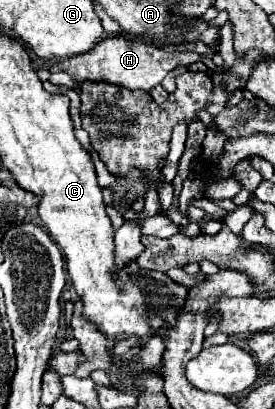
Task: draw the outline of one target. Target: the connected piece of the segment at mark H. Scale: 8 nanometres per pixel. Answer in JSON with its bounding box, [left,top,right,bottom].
[51,35,221,91]

